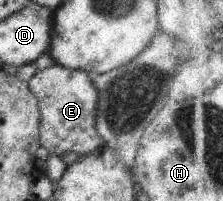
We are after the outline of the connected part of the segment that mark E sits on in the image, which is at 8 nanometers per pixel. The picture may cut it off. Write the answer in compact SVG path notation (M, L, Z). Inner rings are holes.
M51 64L38 70L27 80L29 92L37 98L39 104L39 145L47 150L49 156L61 157L67 152L74 152L79 157L101 150L105 142L95 131L95 110L97 110L97 88L93 86L91 74L84 71L70 70L61 64Z

